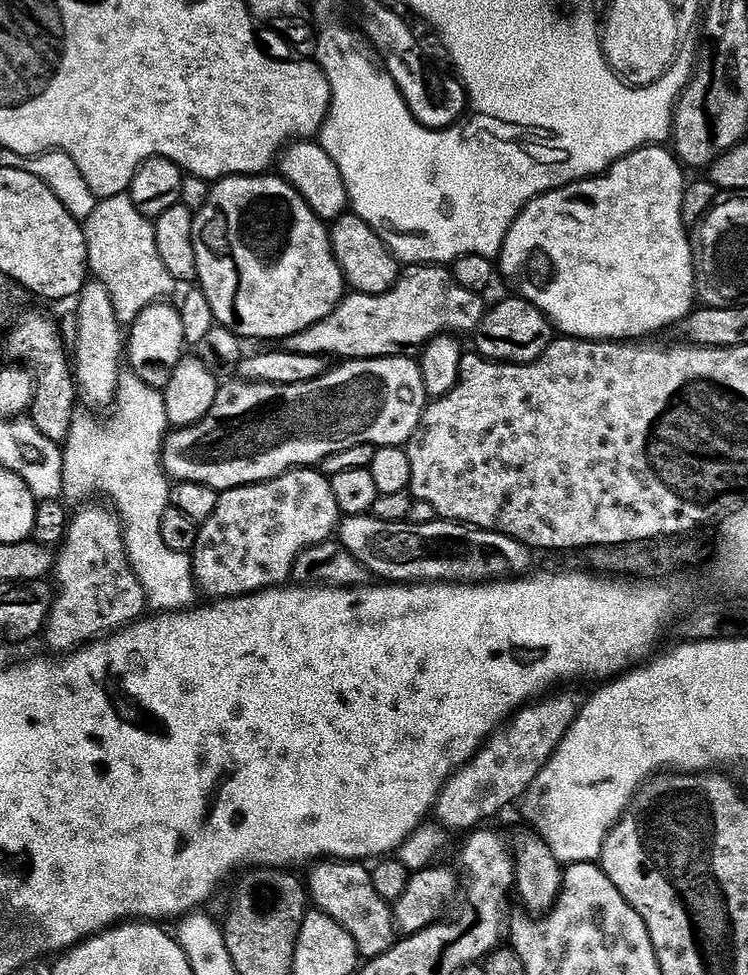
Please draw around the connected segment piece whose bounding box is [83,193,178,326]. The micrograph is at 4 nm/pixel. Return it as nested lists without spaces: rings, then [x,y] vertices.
[[[124,193],[99,199],[92,214],[84,221],[83,229],[89,271],[100,284],[106,286],[121,325],[130,326],[142,310],[168,298],[178,288],[178,282],[166,272],[166,266],[158,255],[151,219],[137,210],[131,195]]]

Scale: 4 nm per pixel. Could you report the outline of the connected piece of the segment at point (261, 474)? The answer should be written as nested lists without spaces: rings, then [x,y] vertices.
[[[407,355],[387,356],[381,360],[350,360],[340,362],[329,367],[327,372],[322,373],[318,378],[310,382],[301,384],[254,384],[250,380],[233,379],[233,384],[220,384],[218,394],[214,398],[214,406],[197,424],[190,425],[189,428],[177,428],[169,431],[164,438],[162,449],[162,463],[164,471],[173,481],[198,482],[217,490],[227,490],[230,488],[241,488],[247,484],[260,484],[264,480],[272,480],[284,472],[290,472],[305,466],[319,465],[320,461],[327,456],[338,454],[342,450],[350,450],[350,446],[362,446],[363,444],[375,444],[377,448],[394,448],[407,445],[408,440],[414,434],[414,430],[420,425],[420,419],[424,416],[424,409],[429,403],[428,391],[424,389],[422,374],[419,363],[415,359],[408,360]]]

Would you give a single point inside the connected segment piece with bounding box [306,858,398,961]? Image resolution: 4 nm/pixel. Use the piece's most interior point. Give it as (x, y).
(344, 890)

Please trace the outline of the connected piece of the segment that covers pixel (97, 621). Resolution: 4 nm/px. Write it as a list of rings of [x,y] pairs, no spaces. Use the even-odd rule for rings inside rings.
[[[88,508],[71,517],[64,543],[59,545],[54,569],[58,593],[48,615],[46,637],[53,653],[66,654],[105,634],[141,619],[148,595],[128,560],[124,529],[117,515],[102,508]]]

